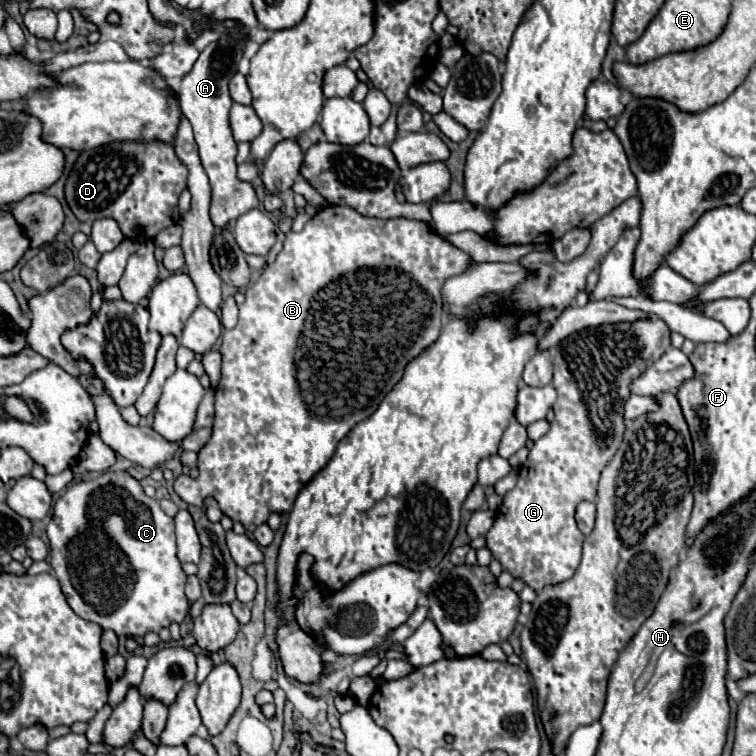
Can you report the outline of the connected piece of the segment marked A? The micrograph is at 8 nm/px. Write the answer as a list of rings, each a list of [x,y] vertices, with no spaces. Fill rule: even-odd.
[[[222,42],[208,44],[200,52],[192,70],[184,74],[184,78],[180,80],[180,88],[176,92],[178,104],[194,128],[194,138],[200,148],[200,160],[210,178],[212,186],[210,220],[218,228],[224,228],[230,218],[238,218],[244,212],[260,206],[252,184],[240,182],[236,178],[236,162],[234,162],[236,142],[232,138],[232,130],[228,124],[228,112],[232,106],[232,98],[228,94],[228,82],[238,72],[240,58],[242,58],[240,46],[222,44]]]

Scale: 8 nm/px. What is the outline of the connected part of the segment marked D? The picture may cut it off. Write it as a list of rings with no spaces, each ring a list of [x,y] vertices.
[[[110,142],[80,152],[66,180],[66,202],[80,222],[114,218],[130,240],[152,240],[158,232],[178,224],[178,198],[186,188],[186,166],[166,142]]]

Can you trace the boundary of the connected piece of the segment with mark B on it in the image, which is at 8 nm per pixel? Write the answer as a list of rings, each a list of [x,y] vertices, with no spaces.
[[[328,206],[320,210],[314,218],[310,218],[300,232],[290,230],[274,264],[266,266],[262,276],[246,288],[246,300],[240,306],[238,324],[232,330],[224,330],[222,334],[222,378],[216,386],[216,416],[212,424],[212,438],[198,452],[200,476],[190,478],[182,474],[176,478],[174,490],[178,492],[178,496],[198,508],[202,508],[202,500],[206,496],[214,496],[220,504],[220,510],[234,522],[242,522],[246,532],[254,532],[256,526],[264,524],[270,512],[288,512],[292,508],[292,502],[296,500],[296,494],[314,478],[316,470],[322,470],[328,464],[328,458],[332,458],[338,442],[348,434],[348,430],[352,430],[352,426],[356,426],[360,420],[368,418],[382,402],[382,398],[392,390],[392,386],[402,378],[406,364],[432,342],[436,342],[444,326],[440,288],[446,278],[462,274],[468,266],[470,256],[466,252],[452,246],[448,240],[438,236],[436,230],[420,220],[368,218],[356,214],[356,210],[352,210],[350,206]]]

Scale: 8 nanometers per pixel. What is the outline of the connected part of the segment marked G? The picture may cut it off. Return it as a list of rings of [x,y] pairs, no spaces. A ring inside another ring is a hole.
[[[658,318],[636,320],[632,324],[624,322],[624,324],[586,328],[570,334],[556,346],[552,360],[552,364],[556,366],[552,386],[558,392],[558,400],[554,404],[556,418],[552,420],[548,434],[544,434],[534,442],[528,460],[518,468],[518,482],[510,492],[506,492],[504,502],[498,508],[496,522],[486,534],[488,548],[492,550],[492,556],[500,560],[502,568],[510,570],[514,578],[522,578],[536,592],[540,592],[548,584],[558,584],[568,580],[578,568],[584,534],[578,530],[574,520],[576,504],[582,500],[596,498],[600,472],[622,444],[622,436],[624,436],[622,398],[630,396],[628,390],[630,380],[640,376],[668,348],[670,348],[670,330]]]

